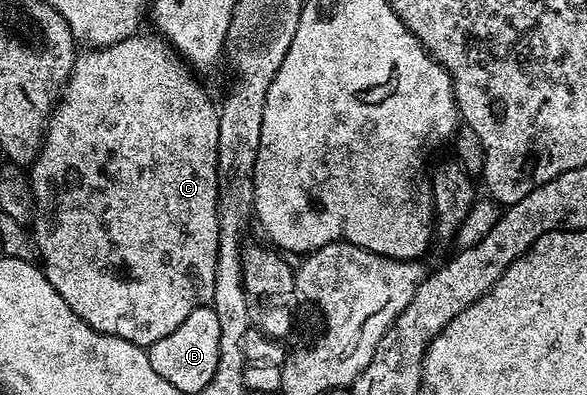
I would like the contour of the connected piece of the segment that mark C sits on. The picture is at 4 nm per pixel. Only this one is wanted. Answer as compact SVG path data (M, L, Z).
M136 33L108 47L84 50L87 51L84 55L83 52L76 54L75 68L51 113L43 148L29 168L29 180L35 198L33 236L40 247L41 266L49 285L61 293L65 305L69 305L85 325L146 349L161 341L161 337L169 337L195 307L208 306L215 292L219 257L219 107L199 84L200 76L162 35L143 34Z

